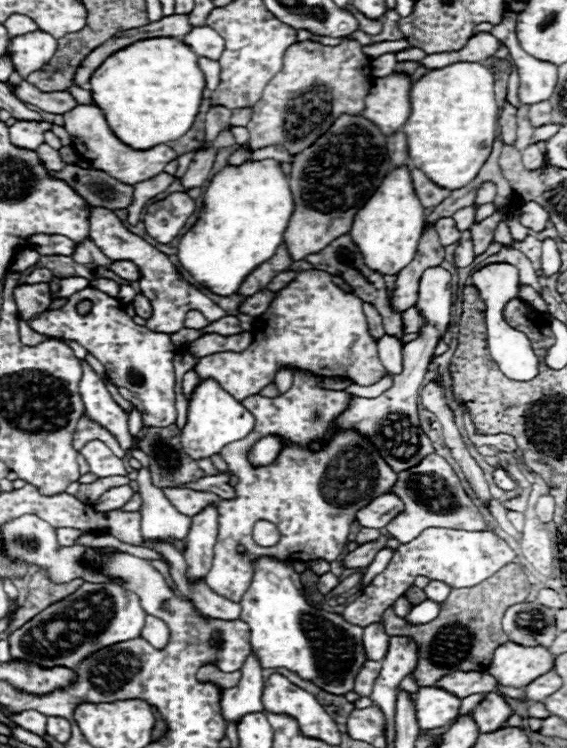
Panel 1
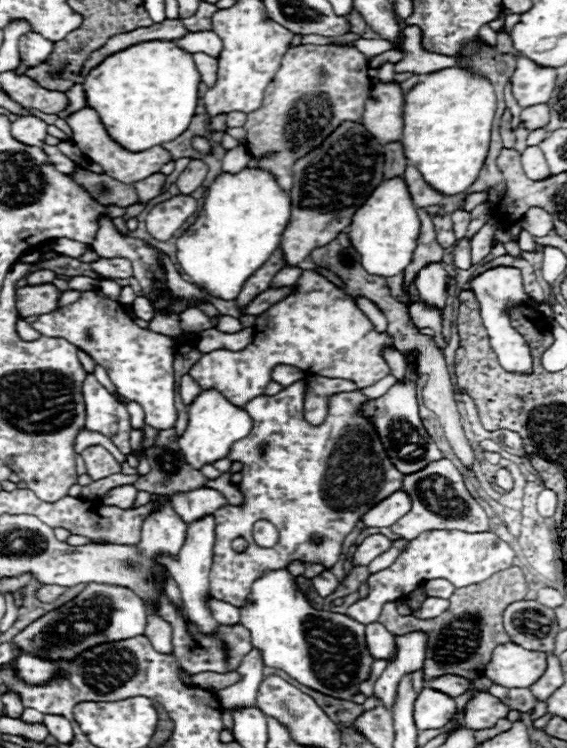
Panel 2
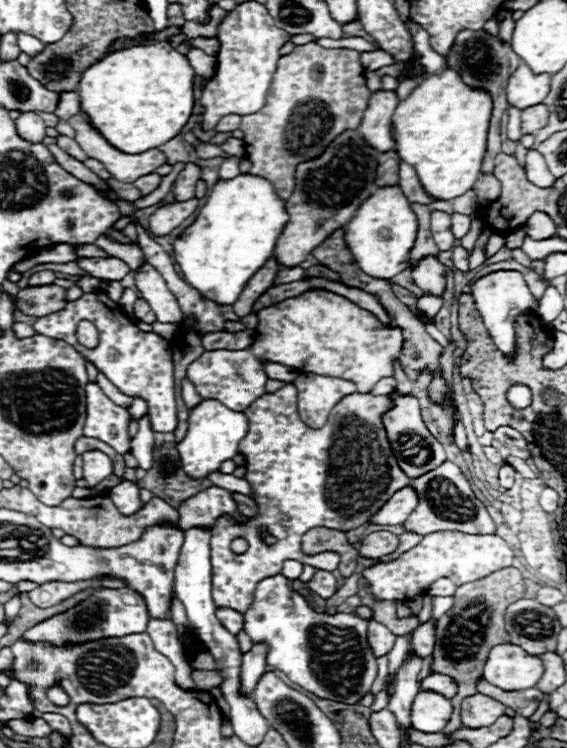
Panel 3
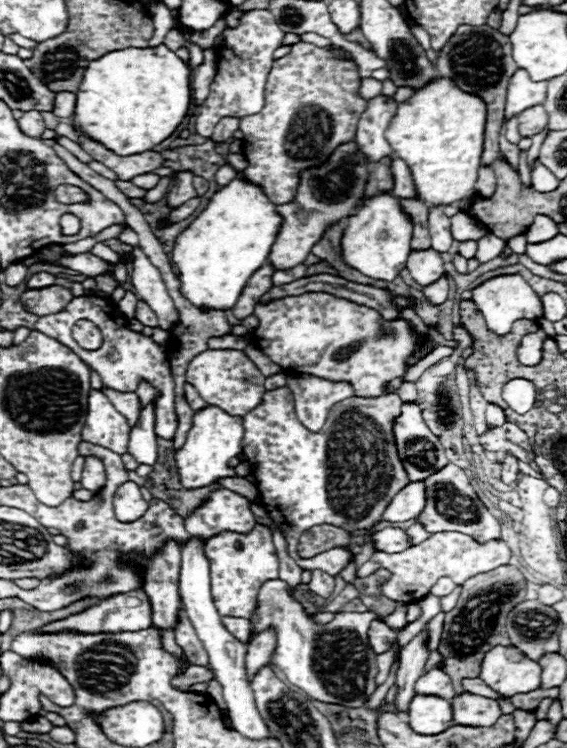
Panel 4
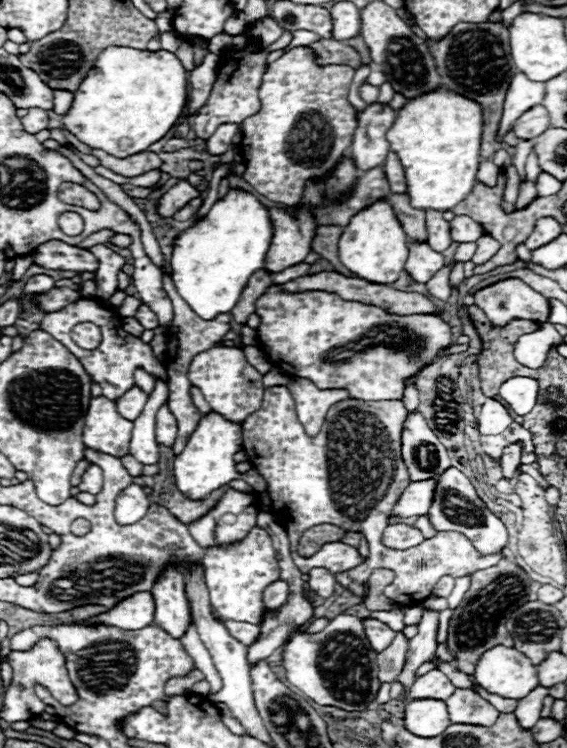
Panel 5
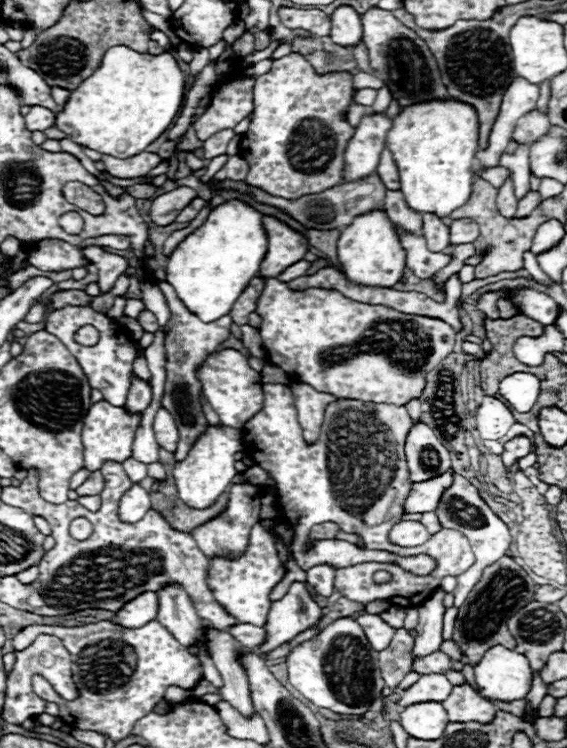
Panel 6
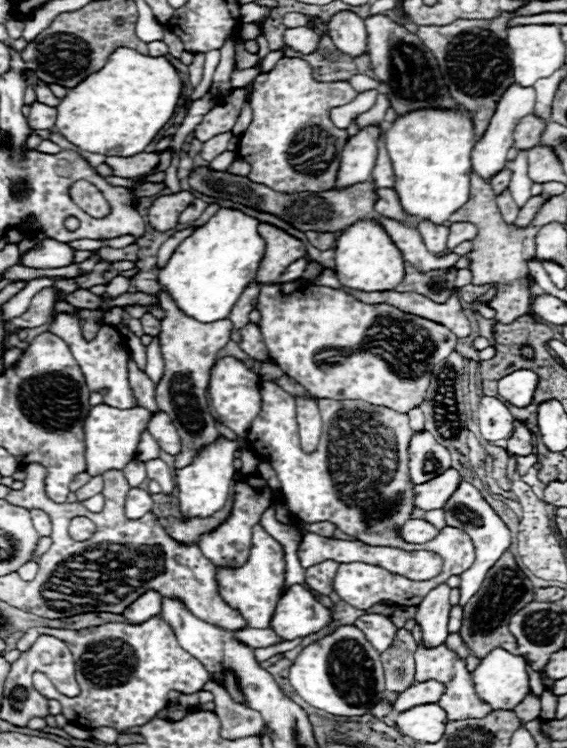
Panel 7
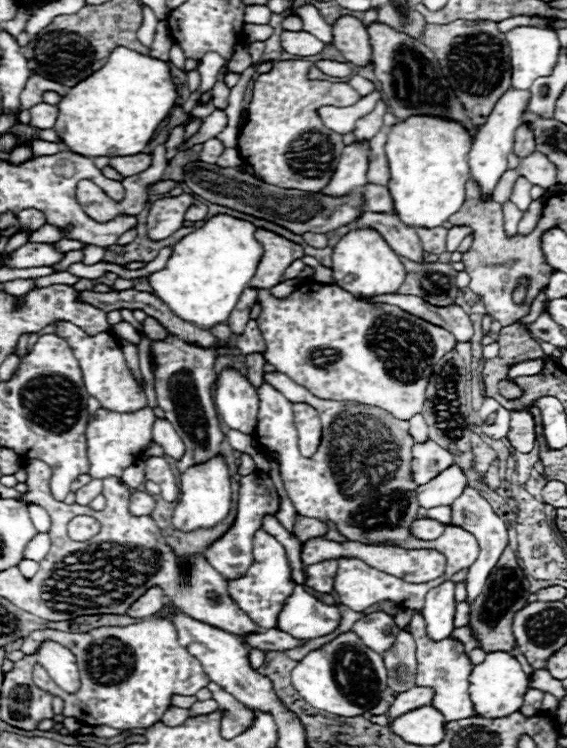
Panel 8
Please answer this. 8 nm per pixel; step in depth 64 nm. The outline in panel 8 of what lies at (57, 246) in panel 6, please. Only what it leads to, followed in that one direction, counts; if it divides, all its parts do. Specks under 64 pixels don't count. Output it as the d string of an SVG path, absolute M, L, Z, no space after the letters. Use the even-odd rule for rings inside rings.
M24 244L18 248L4 266L8 268L38 268L38 266L54 266L58 264L66 252L54 250L52 244Z

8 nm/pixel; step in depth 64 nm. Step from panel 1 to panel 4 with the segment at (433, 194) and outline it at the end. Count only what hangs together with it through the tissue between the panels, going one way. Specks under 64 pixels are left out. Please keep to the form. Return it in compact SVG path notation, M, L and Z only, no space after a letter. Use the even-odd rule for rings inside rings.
M392 156L394 162L392 162L392 172L396 176L396 188L392 190L394 196L400 196L400 198L418 198L416 196L416 186L414 186L414 180L412 180L412 172L408 168L408 164L396 156Z

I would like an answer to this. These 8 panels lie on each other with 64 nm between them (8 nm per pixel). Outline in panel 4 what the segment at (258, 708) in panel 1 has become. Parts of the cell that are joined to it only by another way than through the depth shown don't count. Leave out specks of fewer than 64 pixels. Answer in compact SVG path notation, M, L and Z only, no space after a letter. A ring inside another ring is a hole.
M266 630L262 632L260 636L256 636L254 640L250 640L248 644L248 652L246 652L246 676L248 676L248 682L252 682L254 674L266 666L270 662L270 656L274 652L274 632L272 630Z

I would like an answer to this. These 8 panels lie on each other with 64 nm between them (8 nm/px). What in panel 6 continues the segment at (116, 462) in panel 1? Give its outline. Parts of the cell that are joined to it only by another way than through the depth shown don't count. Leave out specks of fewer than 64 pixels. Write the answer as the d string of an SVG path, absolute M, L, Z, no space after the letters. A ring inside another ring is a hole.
M96 470L96 472L90 472L88 480L80 488L76 488L76 492L78 496L92 496L92 494L100 494L102 488L104 488L104 478L100 470Z

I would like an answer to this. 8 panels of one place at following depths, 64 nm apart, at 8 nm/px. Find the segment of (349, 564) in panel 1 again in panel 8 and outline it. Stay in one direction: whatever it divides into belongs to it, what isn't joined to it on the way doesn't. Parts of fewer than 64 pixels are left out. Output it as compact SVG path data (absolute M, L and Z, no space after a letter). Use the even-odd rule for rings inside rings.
M420 518L420 520L414 520L410 524L410 534L416 536L418 540L434 540L438 538L442 532L444 532L444 524L436 522L436 520L428 520L428 518Z

